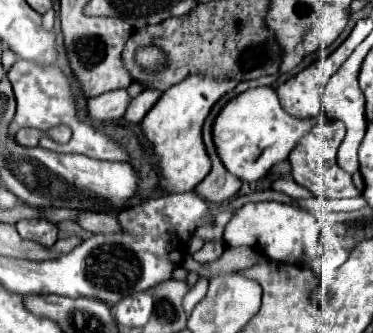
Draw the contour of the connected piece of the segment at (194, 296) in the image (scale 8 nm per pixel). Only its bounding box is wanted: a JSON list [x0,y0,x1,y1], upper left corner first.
[184,276,208,314]

